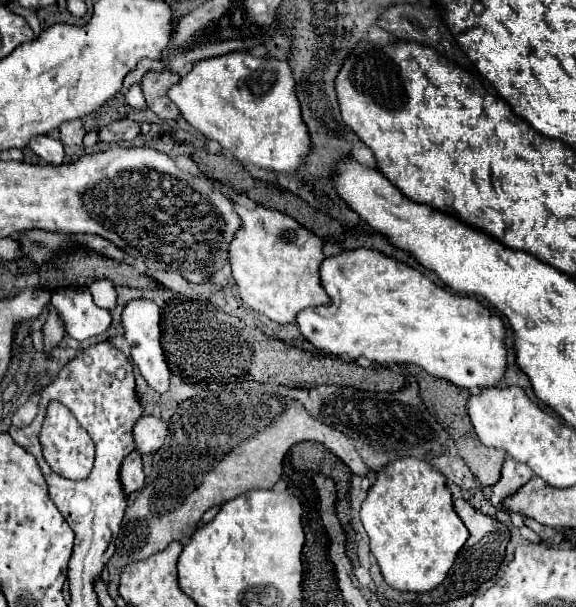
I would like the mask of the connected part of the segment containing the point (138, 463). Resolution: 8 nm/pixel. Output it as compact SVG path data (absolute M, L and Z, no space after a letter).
M132 451L120 469L120 479L124 483L126 493L132 493L144 485L144 471L142 471L142 455L140 451Z

